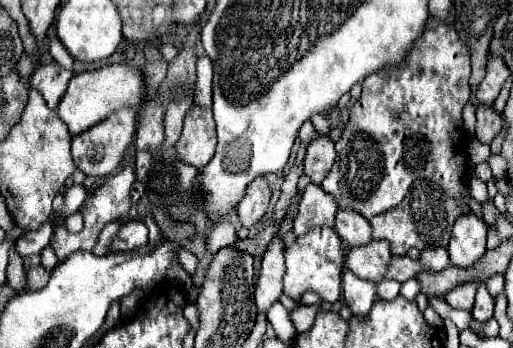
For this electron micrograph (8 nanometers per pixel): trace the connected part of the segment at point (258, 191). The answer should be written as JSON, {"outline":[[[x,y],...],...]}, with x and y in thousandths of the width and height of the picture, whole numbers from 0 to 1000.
{"outline":[[[497,511],[481,534],[481,552],[462,592],[466,632],[478,655],[493,655],[513,626],[513,615],[520,609],[520,592],[524,592],[524,569],[528,569],[528,546],[524,546],[524,529],[517,511]]]}

